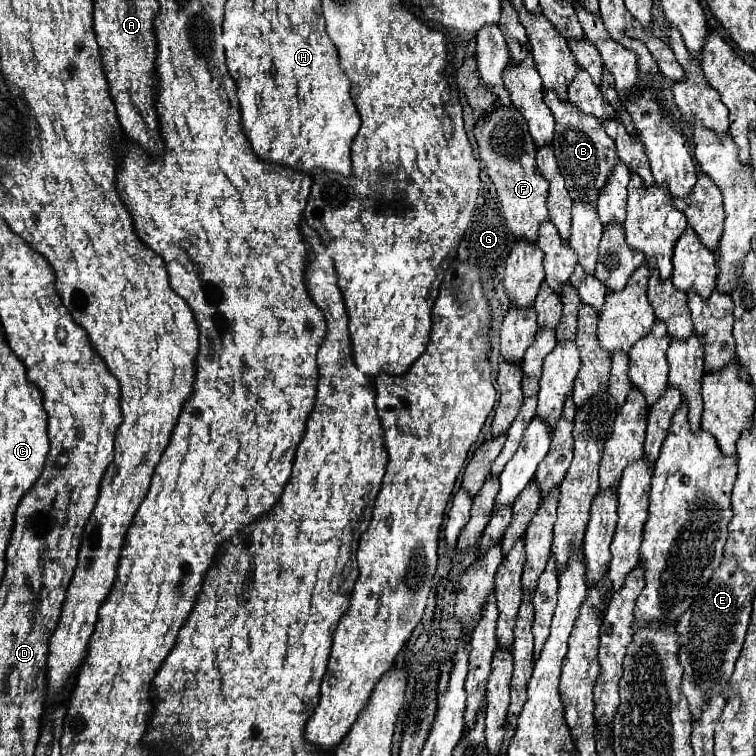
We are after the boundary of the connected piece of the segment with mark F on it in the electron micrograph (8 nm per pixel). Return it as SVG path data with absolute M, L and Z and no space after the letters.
M498 105L492 113L486 113L476 121L472 133L478 141L480 159L486 163L486 173L490 175L502 203L502 213L506 217L508 229L516 239L526 237L528 241L536 241L540 223L550 219L546 209L548 181L536 167L536 145L528 133L524 117L520 117L520 111L514 105L510 105L508 109Z

